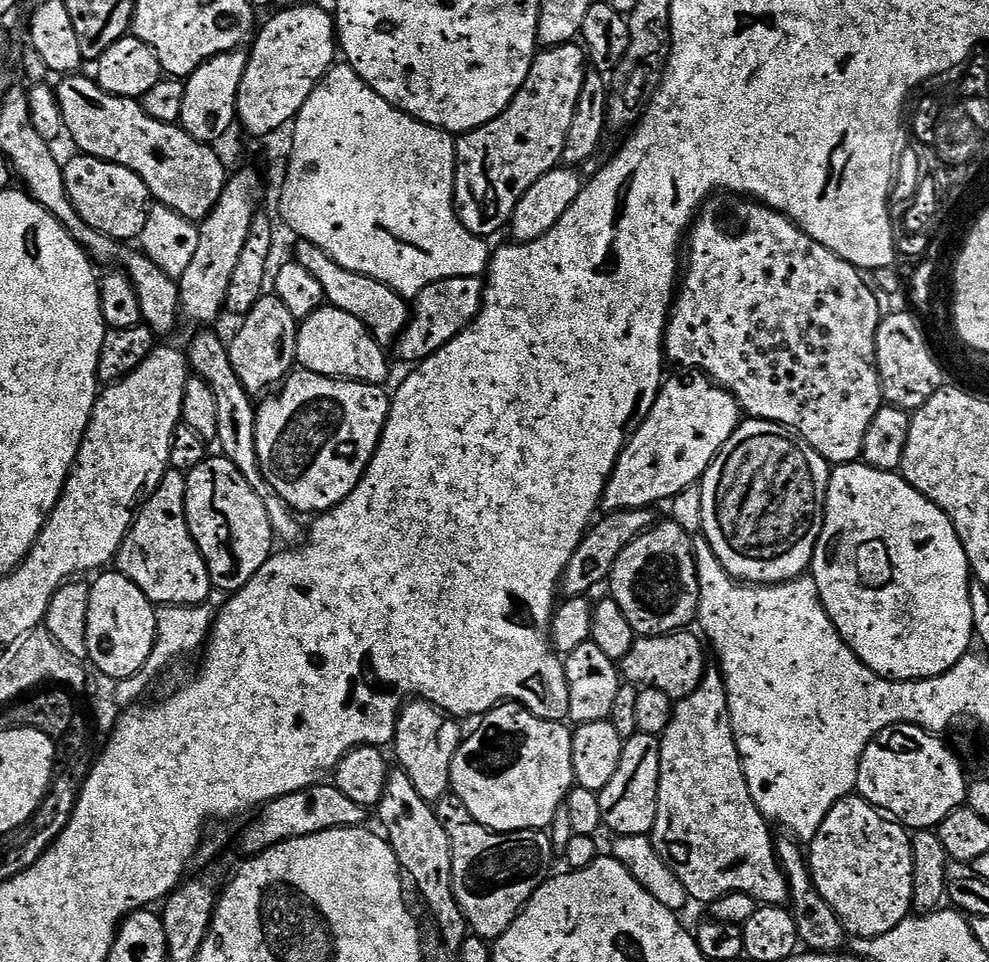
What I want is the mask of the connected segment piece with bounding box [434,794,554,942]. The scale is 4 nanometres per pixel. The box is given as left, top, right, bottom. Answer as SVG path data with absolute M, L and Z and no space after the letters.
M455 794L435 801L438 822L446 825L452 840L454 898L468 919L469 929L483 940L495 942L518 918L526 902L553 871L552 838L547 831L492 832L473 820L470 810Z

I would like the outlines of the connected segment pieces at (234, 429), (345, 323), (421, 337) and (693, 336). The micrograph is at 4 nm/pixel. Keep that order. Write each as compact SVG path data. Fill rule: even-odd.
M200 330L196 337L192 340L192 345L186 348L186 355L191 371L195 373L199 379L206 381L214 390L214 402L218 402L218 434L216 440L220 444L219 451L230 462L234 462L234 466L238 466L238 470L242 474L242 478L246 478L246 482L250 482L250 486L254 490L254 494L264 497L264 505L266 506L266 514L270 518L270 526L272 527L272 535L277 541L280 540L281 545L296 546L305 539L305 525L300 525L297 513L293 512L292 507L286 502L282 502L282 498L276 496L276 491L270 482L266 482L266 478L260 469L258 462L258 450L256 449L256 409L253 397L242 386L242 382L238 382L238 374L234 374L234 366L230 362L230 354L228 353L228 344L220 341L218 337L212 333L212 330Z
M331 306L319 308L299 321L296 330L296 363L303 371L319 376L383 385L388 376L388 356L384 352L387 352L385 345L379 344L354 314L346 314L346 310Z
M478 276L462 278L446 278L442 282L434 282L426 286L414 297L410 308L410 319L403 335L395 341L394 349L404 360L419 362L430 358L446 342L450 342L462 330L466 330L476 321L480 307L484 301L485 281Z
M717 194L704 205L702 209L702 215L699 217L698 223L691 229L690 239L686 244L686 267L682 272L682 279L678 284L678 291L676 293L676 299L674 301L674 311L669 315L668 318L668 330L664 333L664 354L669 361L672 360L676 364L681 364L681 369L684 370L695 370L704 373L711 380L716 381L721 388L725 388L728 393L740 403L741 409L753 420L769 420L775 424L783 424L785 428L791 430L795 435L799 436L800 439L806 441L814 451L822 457L822 459L828 461L829 465L835 466L837 464L854 464L857 463L863 457L864 454L864 443L866 442L866 430L870 430L870 422L874 422L874 414L878 414L878 410L885 407L886 401L884 399L884 391L880 385L880 375L876 369L876 335L878 334L878 326L881 322L881 317L878 310L878 298L877 293L874 291L873 285L867 280L864 281L862 277L861 269L854 267L850 262L843 260L838 254L834 254L826 246L822 246L818 242L814 242L814 238L810 238L800 227L793 222L788 216L783 216L780 212L776 212L773 208L767 208L765 204L759 203L751 198L745 198L742 196L733 196L731 194ZM740 306L742 306L742 316L744 316L744 306L758 306L758 318L762 314L762 328L760 328L760 340L756 344L756 348L750 352L746 340L736 340L734 336L738 334L730 334L726 332L726 326L730 326L730 316L734 312L734 316L738 316L736 312L740 312Z

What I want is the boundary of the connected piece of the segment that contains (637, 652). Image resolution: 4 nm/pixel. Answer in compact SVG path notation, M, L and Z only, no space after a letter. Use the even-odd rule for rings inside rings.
M681 630L672 632L669 636L639 637L634 642L630 654L626 654L626 658L619 661L618 667L623 679L640 688L662 690L662 694L668 695L673 702L684 700L698 690L706 671L705 641L695 631L693 632L692 630Z

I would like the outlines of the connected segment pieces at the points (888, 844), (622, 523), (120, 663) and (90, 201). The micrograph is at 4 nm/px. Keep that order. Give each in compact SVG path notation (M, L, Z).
M859 794L840 800L832 807L830 814L826 814L818 834L810 841L806 859L808 871L812 874L812 881L818 894L826 898L826 902L843 924L845 933L856 938L881 936L909 919L912 912L912 875L914 874L912 841L909 833L903 824L885 818Z
M628 508L624 512L607 513L603 517L605 520L603 518L597 519L582 538L574 558L564 571L563 595L568 598L588 596L591 593L591 588L598 587L603 580L605 583L612 575L612 567L618 554L622 554L622 550L626 550L626 546L630 546L630 542L634 542L634 538L650 531L658 522L658 516L655 516L654 513L652 508Z
M104 570L93 580L96 581L90 584L90 614L86 626L88 660L93 669L96 667L102 675L109 676L109 681L125 680L146 666L146 658L150 658L150 650L154 650L156 608L146 594L120 572Z
M76 154L69 164L63 165L63 170L66 194L86 226L121 242L139 241L154 201L146 182L134 170L83 154Z

